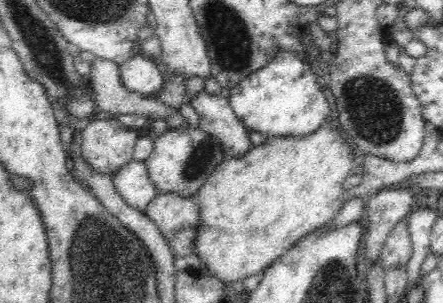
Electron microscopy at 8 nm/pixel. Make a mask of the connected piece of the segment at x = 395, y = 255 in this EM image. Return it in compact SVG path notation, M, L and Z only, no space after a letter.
M401 218L387 234L380 259L387 271L393 266L406 266L412 252L412 240L408 229L408 220Z

